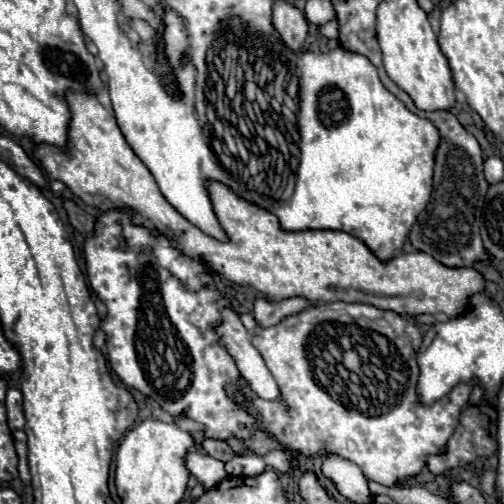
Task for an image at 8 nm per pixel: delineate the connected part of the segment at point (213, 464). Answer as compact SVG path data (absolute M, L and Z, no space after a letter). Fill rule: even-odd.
M190 450L188 456L186 456L186 468L204 486L204 490L218 486L226 478L224 462L212 458L204 452Z

